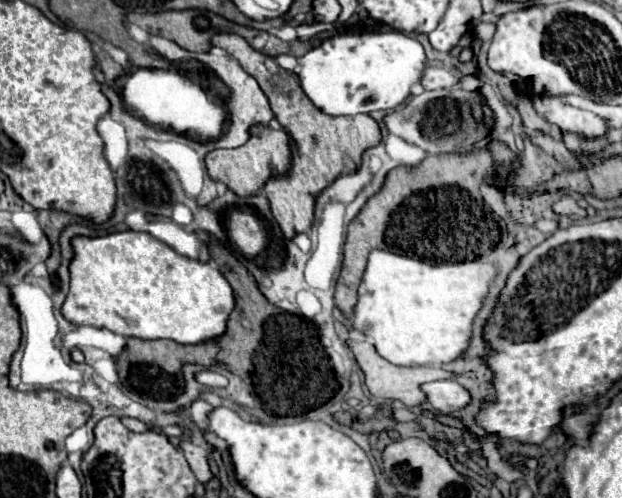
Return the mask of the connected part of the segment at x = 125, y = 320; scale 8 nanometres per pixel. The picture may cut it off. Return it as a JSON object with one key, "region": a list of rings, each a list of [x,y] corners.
{"region":[[[126,230],[126,232],[118,232],[118,234],[108,234],[108,236],[100,236],[100,238],[76,238],[74,240],[74,260],[70,264],[70,294],[62,306],[62,314],[68,322],[76,324],[76,326],[94,326],[94,328],[108,328],[114,334],[122,334],[126,338],[140,338],[140,340],[174,340],[178,344],[204,344],[210,340],[218,340],[226,334],[226,326],[228,326],[228,318],[230,312],[234,312],[234,290],[230,288],[228,280],[220,274],[220,270],[216,266],[198,262],[198,260],[190,260],[180,256],[178,252],[174,252],[170,246],[166,246],[164,242],[156,240],[154,236],[150,236],[148,232],[134,232],[134,230]]]}

